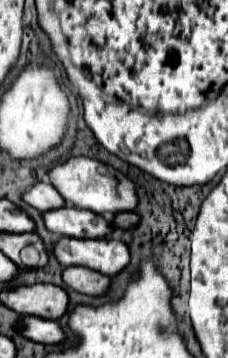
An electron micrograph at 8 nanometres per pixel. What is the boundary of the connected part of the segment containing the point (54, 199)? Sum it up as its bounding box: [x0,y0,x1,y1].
[24,183,66,213]

